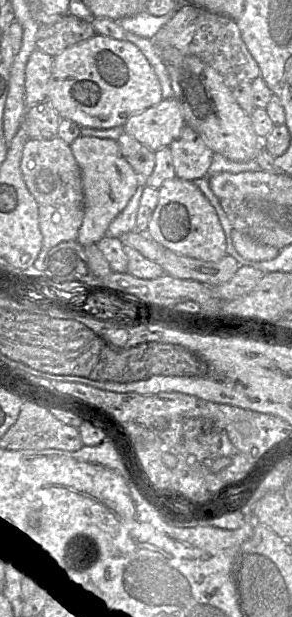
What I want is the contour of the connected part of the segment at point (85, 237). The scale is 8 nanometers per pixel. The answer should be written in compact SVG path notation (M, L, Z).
M80 134L70 147L82 173L84 217L76 241L84 247L97 244L105 236L110 223L123 211L136 192L139 177L122 155L117 140Z

